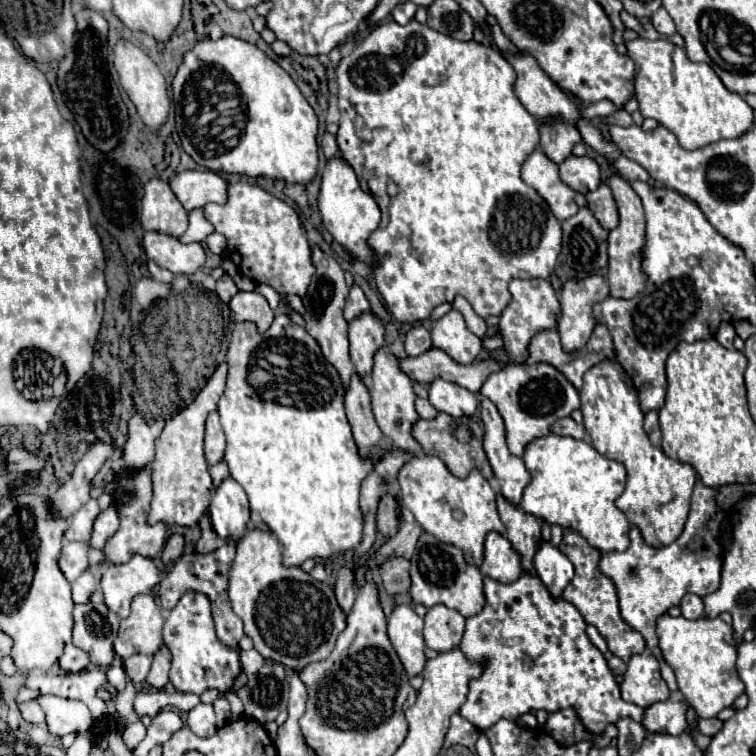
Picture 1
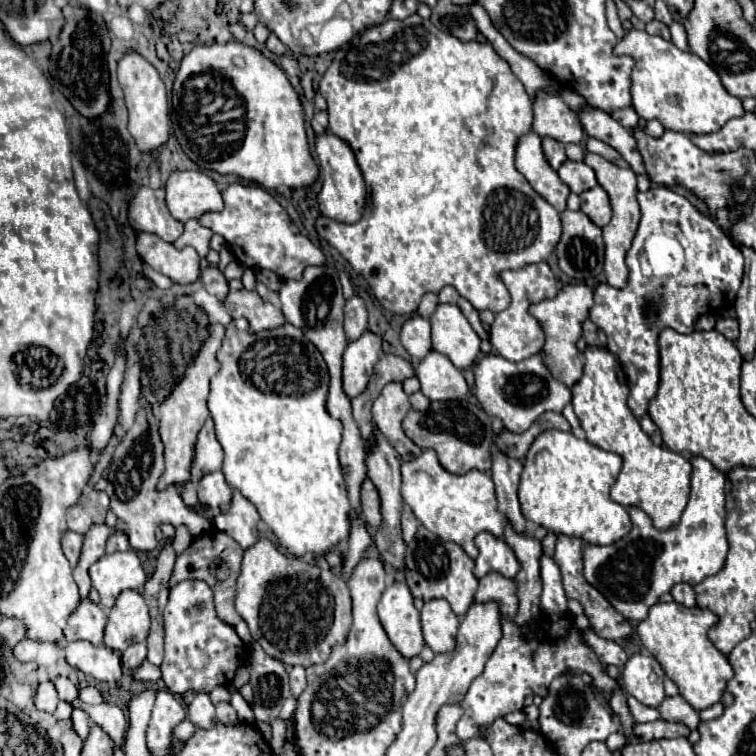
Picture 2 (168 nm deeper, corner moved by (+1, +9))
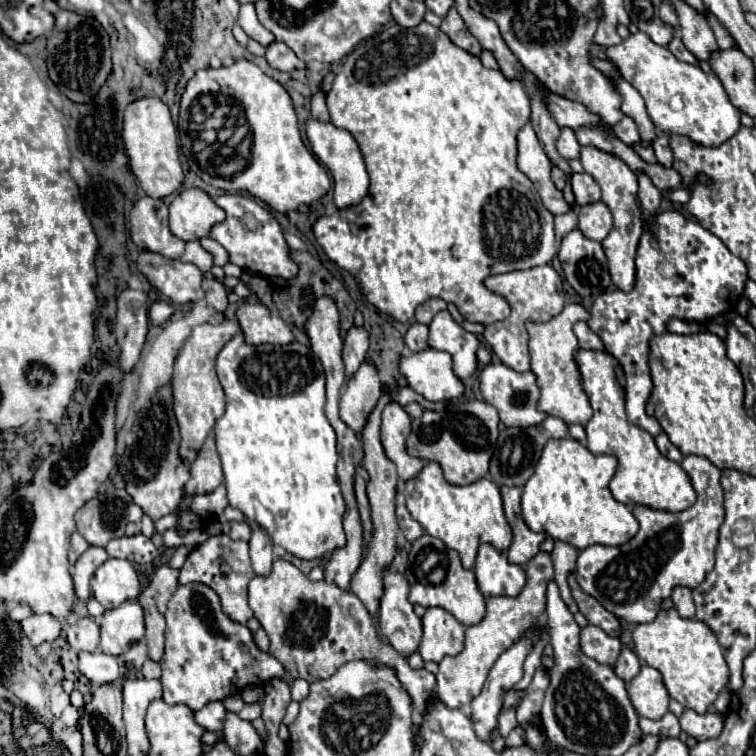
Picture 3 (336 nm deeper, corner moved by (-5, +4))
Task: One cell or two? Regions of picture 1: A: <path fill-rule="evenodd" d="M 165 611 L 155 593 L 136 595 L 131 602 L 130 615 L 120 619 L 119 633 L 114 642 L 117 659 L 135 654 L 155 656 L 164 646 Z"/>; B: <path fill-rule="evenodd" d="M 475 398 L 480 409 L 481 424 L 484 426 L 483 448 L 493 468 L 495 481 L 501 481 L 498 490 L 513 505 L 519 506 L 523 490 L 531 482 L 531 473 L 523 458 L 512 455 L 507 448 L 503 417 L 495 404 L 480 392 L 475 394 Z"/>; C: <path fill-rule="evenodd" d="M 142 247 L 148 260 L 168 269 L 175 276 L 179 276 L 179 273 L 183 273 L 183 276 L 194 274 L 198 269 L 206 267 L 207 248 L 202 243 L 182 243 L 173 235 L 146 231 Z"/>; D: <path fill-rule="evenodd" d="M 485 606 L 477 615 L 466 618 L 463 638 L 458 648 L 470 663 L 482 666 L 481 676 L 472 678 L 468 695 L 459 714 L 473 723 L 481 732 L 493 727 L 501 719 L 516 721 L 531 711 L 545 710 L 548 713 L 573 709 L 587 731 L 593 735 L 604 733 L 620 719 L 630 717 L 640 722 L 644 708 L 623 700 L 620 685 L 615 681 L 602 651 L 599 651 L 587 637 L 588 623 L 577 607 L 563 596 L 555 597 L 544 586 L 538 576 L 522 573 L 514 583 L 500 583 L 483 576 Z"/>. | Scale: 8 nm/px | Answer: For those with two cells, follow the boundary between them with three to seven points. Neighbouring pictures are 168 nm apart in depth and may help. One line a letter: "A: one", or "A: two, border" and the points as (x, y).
A: one
B: one
C: one
D: one

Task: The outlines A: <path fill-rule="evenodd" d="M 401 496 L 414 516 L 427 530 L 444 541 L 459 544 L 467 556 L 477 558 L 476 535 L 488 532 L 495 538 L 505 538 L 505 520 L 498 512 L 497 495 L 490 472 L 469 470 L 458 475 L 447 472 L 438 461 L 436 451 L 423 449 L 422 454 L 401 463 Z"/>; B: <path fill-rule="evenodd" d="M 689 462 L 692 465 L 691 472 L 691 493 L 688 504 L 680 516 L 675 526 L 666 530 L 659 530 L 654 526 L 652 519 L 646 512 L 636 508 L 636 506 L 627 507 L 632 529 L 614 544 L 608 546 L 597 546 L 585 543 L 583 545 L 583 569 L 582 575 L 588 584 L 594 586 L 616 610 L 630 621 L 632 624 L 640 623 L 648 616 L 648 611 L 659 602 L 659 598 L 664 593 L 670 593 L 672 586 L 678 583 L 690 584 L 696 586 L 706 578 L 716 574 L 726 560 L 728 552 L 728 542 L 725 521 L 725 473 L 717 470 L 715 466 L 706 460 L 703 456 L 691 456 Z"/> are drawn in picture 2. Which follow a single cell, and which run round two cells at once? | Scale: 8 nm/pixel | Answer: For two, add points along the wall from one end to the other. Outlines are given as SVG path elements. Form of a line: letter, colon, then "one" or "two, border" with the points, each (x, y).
A: one
B: one

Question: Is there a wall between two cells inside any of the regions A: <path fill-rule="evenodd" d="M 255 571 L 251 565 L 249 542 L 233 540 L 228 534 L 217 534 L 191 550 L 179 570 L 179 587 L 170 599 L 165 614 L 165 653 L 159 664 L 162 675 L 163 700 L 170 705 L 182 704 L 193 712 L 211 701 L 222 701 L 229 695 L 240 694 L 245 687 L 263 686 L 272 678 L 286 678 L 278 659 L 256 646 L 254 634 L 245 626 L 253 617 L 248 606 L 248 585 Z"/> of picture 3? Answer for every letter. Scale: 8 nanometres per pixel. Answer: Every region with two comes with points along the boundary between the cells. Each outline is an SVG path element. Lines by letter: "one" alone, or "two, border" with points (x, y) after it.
A: two, border (179, 585), (190, 581), (207, 584), (217, 594), (221, 610), (229, 618), (244, 624)

